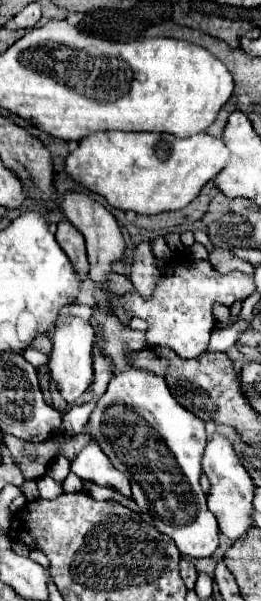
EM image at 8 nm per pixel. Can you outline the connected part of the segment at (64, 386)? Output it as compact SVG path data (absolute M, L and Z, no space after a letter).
M65 317L63 323L55 327L55 333L51 337L53 351L49 355L49 371L51 379L57 383L59 393L67 403L75 403L93 383L93 341L95 333L89 321L83 321L79 317Z

